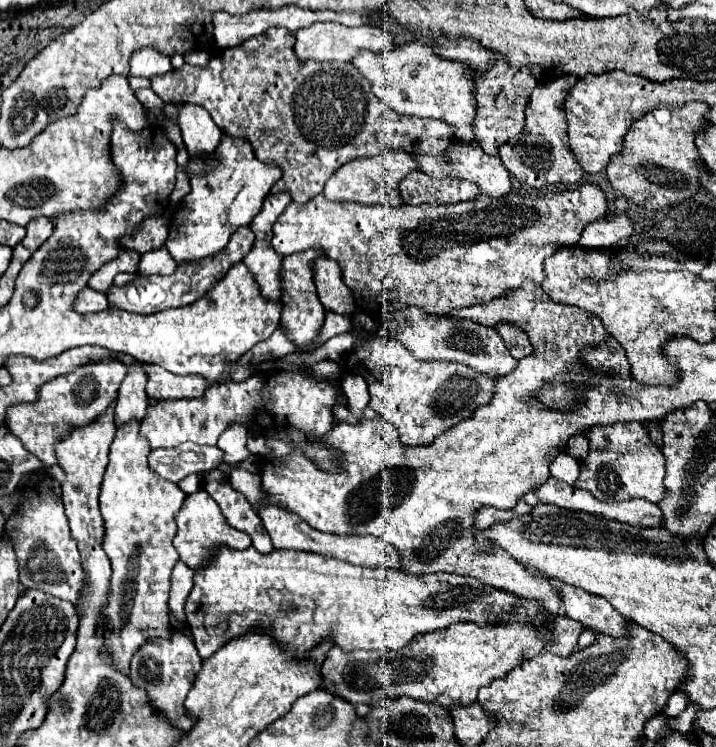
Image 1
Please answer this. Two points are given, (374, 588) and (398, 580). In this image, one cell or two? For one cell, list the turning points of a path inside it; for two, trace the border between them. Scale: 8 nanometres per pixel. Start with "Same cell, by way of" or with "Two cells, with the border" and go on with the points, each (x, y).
Same cell, by way of (376, 597)

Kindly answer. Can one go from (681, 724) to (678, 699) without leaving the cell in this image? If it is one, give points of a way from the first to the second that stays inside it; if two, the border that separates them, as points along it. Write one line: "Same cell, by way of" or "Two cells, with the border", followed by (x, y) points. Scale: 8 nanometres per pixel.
Two cells, with the border (667, 718), (676, 717), (677, 715), (680, 715), (680, 713), (682, 713), (690, 703)

